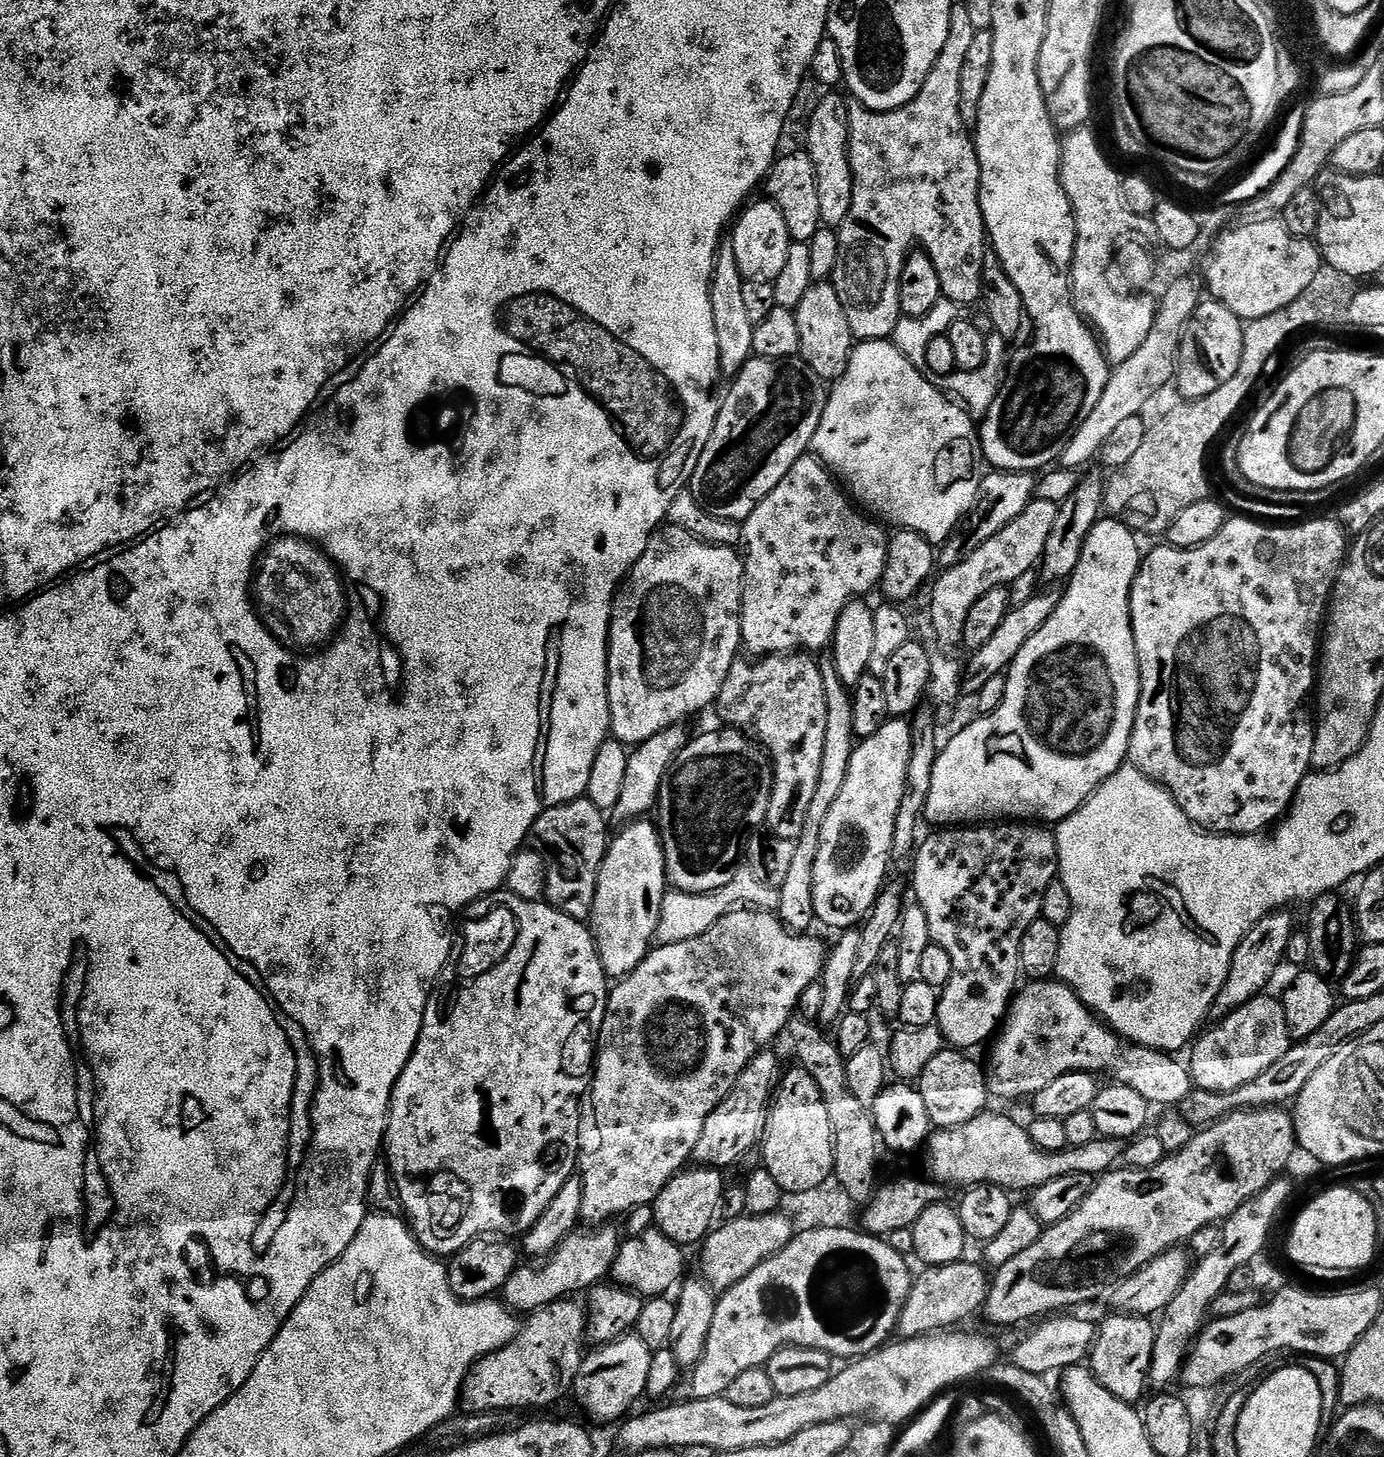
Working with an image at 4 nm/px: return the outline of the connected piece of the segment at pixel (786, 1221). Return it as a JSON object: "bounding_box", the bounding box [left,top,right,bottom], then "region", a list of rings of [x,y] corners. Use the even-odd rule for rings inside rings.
{"bounding_box":[699,1210,793,1294],"region":[[[780,1210],[765,1216],[743,1214],[736,1220],[721,1223],[713,1227],[699,1249],[703,1279],[707,1280],[717,1293],[723,1294],[738,1282],[742,1282],[742,1278],[746,1278],[746,1274],[750,1274],[750,1270],[754,1270],[762,1261],[768,1260],[775,1252],[781,1252],[792,1241],[793,1235],[790,1218],[784,1216]]]}

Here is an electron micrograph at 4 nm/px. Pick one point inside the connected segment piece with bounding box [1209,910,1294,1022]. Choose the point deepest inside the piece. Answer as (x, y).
(1255, 961)

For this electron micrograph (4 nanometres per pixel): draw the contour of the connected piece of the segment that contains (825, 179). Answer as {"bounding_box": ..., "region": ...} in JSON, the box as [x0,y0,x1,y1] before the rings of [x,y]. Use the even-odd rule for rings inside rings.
{"bounding_box":[808,91,854,226],"region":[[[825,91],[825,96],[816,104],[812,117],[808,120],[808,157],[814,162],[814,178],[818,182],[818,214],[821,221],[828,226],[838,226],[850,214],[850,198],[854,198],[854,182],[852,171],[848,165],[848,110],[849,101],[846,102],[838,94],[839,91]]]}

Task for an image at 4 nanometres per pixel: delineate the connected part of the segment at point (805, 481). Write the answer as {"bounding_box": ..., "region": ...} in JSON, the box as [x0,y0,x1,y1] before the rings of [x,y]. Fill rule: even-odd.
{"bounding_box":[739,454,889,658],"region":[[[800,454],[797,460],[786,471],[785,476],[760,502],[754,511],[742,522],[739,543],[742,547],[742,559],[744,562],[744,598],[740,601],[740,638],[745,649],[753,652],[756,658],[787,654],[797,650],[807,650],[816,654],[819,648],[827,649],[832,642],[832,635],[838,626],[838,618],[849,600],[867,597],[867,592],[881,583],[884,567],[887,564],[887,550],[889,544],[889,533],[884,533],[875,519],[869,518],[845,493],[841,485],[837,483],[831,472],[816,459],[812,454]]]}

